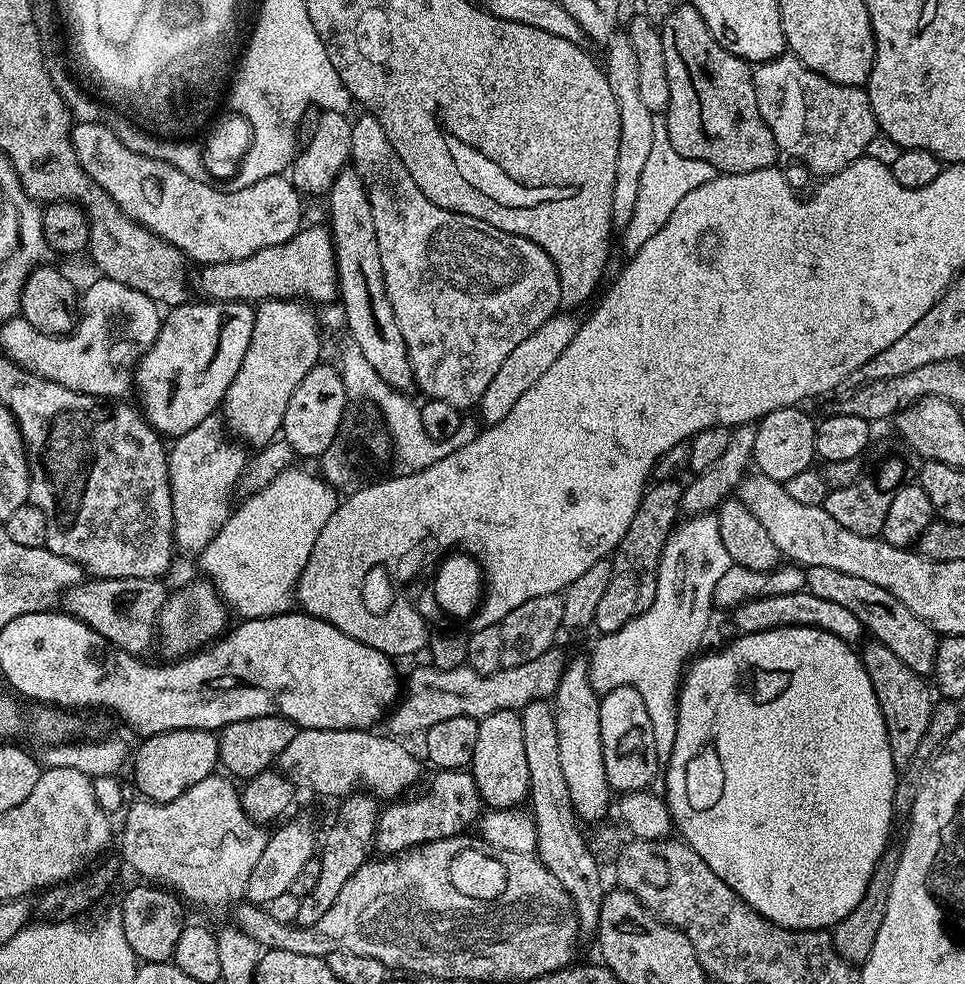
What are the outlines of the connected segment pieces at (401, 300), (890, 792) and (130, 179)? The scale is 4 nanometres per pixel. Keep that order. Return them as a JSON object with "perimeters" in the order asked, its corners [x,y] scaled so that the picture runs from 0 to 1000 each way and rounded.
{"perimeters":[[[[376,117],[365,122],[363,167],[375,181],[383,213],[388,213],[388,238],[392,238],[400,299],[421,348],[430,393],[435,393],[442,405],[466,409],[478,417],[492,416],[528,356],[577,320],[580,288],[576,271],[562,250],[446,205],[425,181],[425,173],[417,169],[417,161],[404,148],[400,132],[390,119]]],[[[799,638],[793,642],[773,642],[763,649],[767,650],[752,655],[747,663],[738,663],[735,667],[722,666],[712,676],[711,682],[708,684],[704,694],[704,704],[701,712],[702,749],[698,753],[697,766],[694,767],[694,772],[690,777],[690,784],[692,784],[690,812],[692,822],[696,828],[696,836],[704,853],[708,854],[710,858],[714,858],[719,864],[719,868],[723,868],[723,872],[727,872],[727,876],[732,876],[732,880],[736,880],[736,884],[740,884],[740,888],[744,888],[744,892],[748,892],[748,896],[752,896],[752,900],[756,900],[756,904],[761,904],[761,909],[765,909],[785,929],[790,929],[790,933],[794,933],[811,943],[822,943],[823,945],[849,943],[851,945],[858,945],[866,940],[869,935],[877,933],[877,929],[881,929],[881,925],[885,925],[885,921],[889,921],[889,917],[893,917],[893,913],[899,903],[902,892],[912,875],[912,870],[922,858],[920,849],[924,846],[924,839],[926,840],[924,816],[926,815],[931,782],[926,770],[922,766],[918,734],[914,730],[914,722],[910,717],[910,709],[906,709],[906,697],[902,697],[902,685],[897,685],[895,675],[891,672],[890,662],[880,651],[870,650],[864,644],[860,644],[851,638]]],[[[85,124],[75,132],[81,165],[118,201],[139,226],[179,248],[204,269],[250,264],[276,250],[288,250],[313,231],[313,199],[297,178],[272,181],[255,193],[233,195],[220,185],[205,185],[171,163],[131,152],[111,125]]]]}

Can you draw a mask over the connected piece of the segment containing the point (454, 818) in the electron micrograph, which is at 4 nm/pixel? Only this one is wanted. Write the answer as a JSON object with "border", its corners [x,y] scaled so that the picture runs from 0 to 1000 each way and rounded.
{"border":[[[452,783],[447,786],[439,805],[432,804],[432,809],[411,812],[402,822],[393,826],[390,834],[388,858],[395,862],[395,867],[409,868],[421,862],[430,862],[433,858],[445,858],[458,852],[476,850],[484,847],[485,841],[494,836],[499,828],[499,814],[495,799],[485,783]]]}

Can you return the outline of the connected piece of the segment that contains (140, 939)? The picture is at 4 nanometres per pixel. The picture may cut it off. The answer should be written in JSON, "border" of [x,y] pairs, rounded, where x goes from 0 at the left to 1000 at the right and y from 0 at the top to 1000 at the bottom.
{"border":[[[164,900],[149,901],[153,902],[137,902],[130,909],[122,930],[126,937],[126,945],[131,949],[131,957],[135,957],[135,965],[139,965],[142,977],[169,980],[177,977],[182,971],[184,953],[193,942],[192,920],[177,905]]]}

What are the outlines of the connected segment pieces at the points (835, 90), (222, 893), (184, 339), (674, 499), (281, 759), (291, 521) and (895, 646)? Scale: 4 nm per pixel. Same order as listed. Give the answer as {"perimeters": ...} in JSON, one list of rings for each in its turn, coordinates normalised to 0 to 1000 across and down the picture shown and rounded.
{"perimeters":[[[[813,55],[784,65],[779,69],[779,82],[783,88],[785,112],[794,124],[796,131],[802,136],[802,144],[809,155],[830,163],[841,175],[847,175],[850,181],[863,179],[877,169],[892,162],[898,155],[902,144],[910,131],[906,112],[902,112],[902,100],[894,88],[882,89],[860,83],[852,79],[844,71],[839,71],[831,62],[820,55]]],[[[221,787],[209,791],[209,795],[201,795],[197,803],[184,807],[184,811],[171,817],[161,817],[158,813],[148,811],[141,811],[137,818],[134,816],[127,826],[128,842],[125,846],[123,842],[122,846],[122,866],[127,877],[132,881],[134,878],[143,889],[150,890],[153,893],[150,895],[173,900],[196,920],[199,918],[207,923],[232,923],[235,919],[244,920],[252,916],[259,884],[263,884],[267,872],[272,872],[272,864],[276,864],[280,846],[279,842],[274,842],[277,840],[255,828],[246,798],[239,796],[244,797],[235,788]]],[[[196,307],[173,314],[164,343],[142,369],[139,398],[149,405],[147,422],[170,445],[201,437],[205,429],[231,412],[234,396],[251,372],[259,339],[263,339],[264,312],[257,307]]],[[[701,486],[680,488],[668,499],[661,518],[653,529],[653,539],[649,539],[649,543],[645,543],[645,551],[640,551],[637,561],[632,566],[634,590],[628,604],[624,604],[624,612],[620,612],[616,631],[619,643],[640,641],[659,625],[669,621],[674,612],[678,612],[680,584],[686,567],[686,559],[706,523],[705,507],[708,501],[706,489]]],[[[371,740],[310,741],[305,750],[301,750],[301,758],[296,758],[296,762],[292,762],[288,769],[289,784],[308,802],[324,801],[332,809],[358,811],[374,801],[390,811],[418,810],[424,803],[432,800],[430,797],[435,789],[435,776],[427,769],[426,762],[419,757],[422,755],[400,746],[392,748],[389,744]]],[[[302,474],[270,500],[254,505],[249,510],[250,514],[248,511],[230,538],[205,566],[205,571],[211,575],[218,585],[216,587],[223,591],[224,600],[239,621],[242,619],[254,630],[262,630],[273,626],[287,626],[304,617],[304,601],[317,571],[320,570],[321,559],[351,512],[352,504],[348,500],[349,497],[328,481],[325,483],[309,477],[309,474]]],[[[844,575],[835,581],[836,601],[848,604],[848,608],[856,608],[859,612],[872,615],[876,620],[885,623],[885,628],[893,632],[896,639],[907,649],[915,652],[943,681],[952,687],[962,689],[970,682],[970,655],[972,644],[955,628],[951,628],[922,600],[914,600],[914,596],[906,596],[906,591],[897,591],[897,587],[885,587],[885,583],[873,583],[870,579],[860,579],[858,575]]]]}

